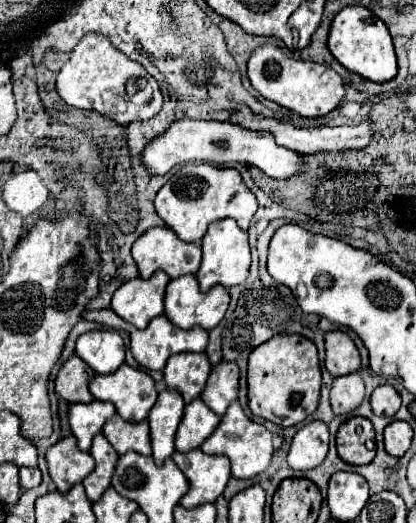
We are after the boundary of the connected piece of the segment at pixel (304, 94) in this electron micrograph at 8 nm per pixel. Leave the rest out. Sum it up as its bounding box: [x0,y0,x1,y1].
[247,43,345,117]

